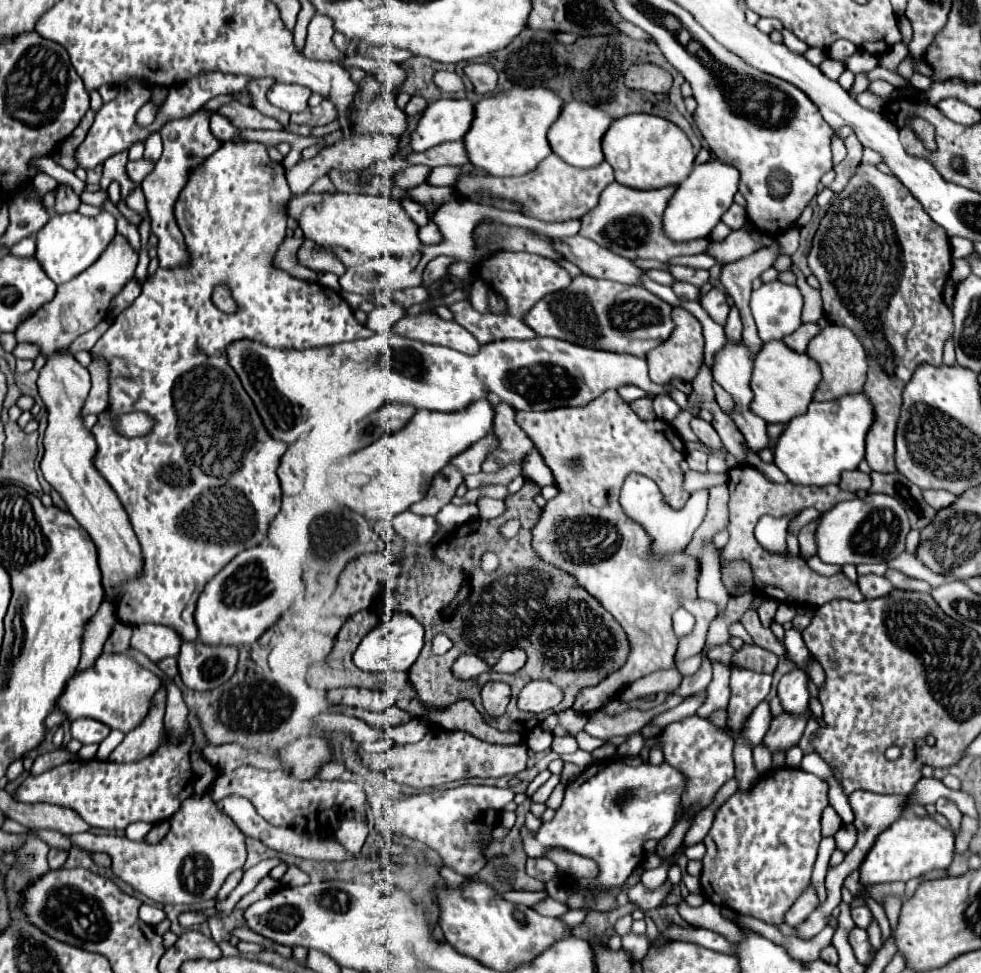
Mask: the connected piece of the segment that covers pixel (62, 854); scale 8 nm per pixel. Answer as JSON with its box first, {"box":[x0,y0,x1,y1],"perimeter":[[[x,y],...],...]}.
{"box":[48,849,68,869],"perimeter":[[[50,849],[50,853],[48,853],[48,863],[50,863],[50,869],[60,869],[64,863],[66,863],[66,859],[68,859],[68,851],[64,851],[64,849]]]}

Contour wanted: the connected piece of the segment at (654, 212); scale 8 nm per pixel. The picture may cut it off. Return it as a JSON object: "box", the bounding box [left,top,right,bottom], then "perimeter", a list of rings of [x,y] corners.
{"box":[580,181,710,263],"perimeter":[[[614,181],[602,191],[600,203],[580,219],[582,221],[580,235],[628,259],[640,257],[640,259],[656,259],[660,263],[668,263],[670,259],[680,257],[680,255],[706,253],[710,239],[694,239],[694,241],[678,243],[664,235],[662,215],[674,191],[676,191],[674,185],[664,187],[664,189],[654,189],[654,191],[638,191]]]}

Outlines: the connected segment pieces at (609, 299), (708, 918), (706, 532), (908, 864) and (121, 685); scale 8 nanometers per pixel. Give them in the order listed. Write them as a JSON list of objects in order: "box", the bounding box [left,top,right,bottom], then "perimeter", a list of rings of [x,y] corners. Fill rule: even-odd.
[{"box":[524,275,674,357],"perimeter":[[[578,275],[572,279],[570,287],[566,287],[564,291],[546,295],[542,301],[534,305],[534,309],[530,309],[524,315],[524,323],[540,337],[556,337],[556,339],[564,339],[570,343],[604,349],[604,351],[634,353],[636,357],[646,357],[648,351],[652,351],[662,341],[666,341],[670,333],[674,331],[672,305],[668,305],[666,301],[658,299],[656,295],[652,295],[640,285],[622,285],[622,283],[614,283],[606,279],[594,279],[588,275]]]},{"box":[678,901,746,943],"perimeter":[[[680,901],[678,913],[686,923],[690,923],[694,927],[712,929],[712,931],[724,935],[730,943],[742,943],[746,939],[746,933],[732,921],[724,919],[720,915],[720,909],[716,905],[710,905],[710,901],[706,901],[702,907],[690,907],[686,901]]]},{"box":[688,485,728,561],"perimeter":[[[718,485],[710,489],[708,513],[704,517],[704,523],[694,533],[694,539],[688,545],[688,553],[700,561],[704,539],[712,539],[712,535],[724,527],[728,527],[728,487]]]},{"box":[860,817,954,885],"perimeter":[[[900,817],[888,829],[884,829],[872,849],[868,851],[862,867],[860,881],[864,885],[872,883],[890,883],[890,881],[908,881],[920,877],[934,869],[946,869],[954,857],[954,833],[934,819],[926,817]]]},{"box":[58,653,160,733],"perimeter":[[[102,653],[90,669],[74,675],[68,681],[64,695],[58,699],[58,707],[68,715],[70,721],[74,721],[78,717],[92,717],[96,721],[102,721],[110,729],[128,733],[128,731],[136,729],[142,723],[142,719],[148,715],[154,693],[158,689],[160,689],[160,679],[152,671],[138,665],[130,655]],[[92,711],[94,711],[94,715],[86,715]]]}]

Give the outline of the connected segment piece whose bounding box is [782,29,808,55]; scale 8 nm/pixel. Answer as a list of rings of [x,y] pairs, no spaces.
[[[784,29],[782,31],[782,35],[784,35],[784,45],[792,51],[792,53],[798,53],[798,55],[804,55],[804,51],[808,49],[808,45],[804,43],[804,41],[800,41],[794,33],[790,33],[788,29]]]

